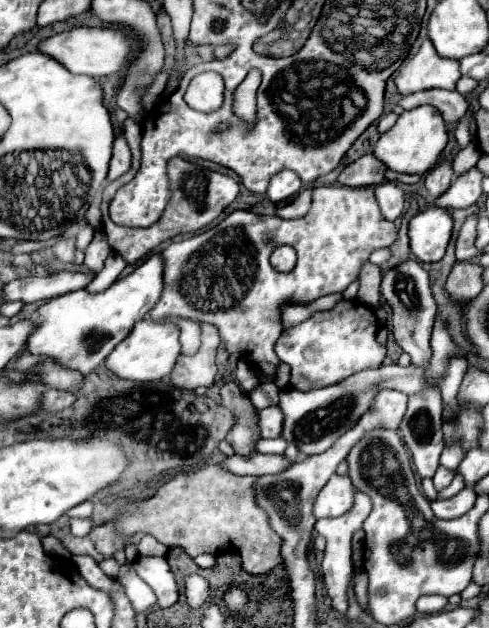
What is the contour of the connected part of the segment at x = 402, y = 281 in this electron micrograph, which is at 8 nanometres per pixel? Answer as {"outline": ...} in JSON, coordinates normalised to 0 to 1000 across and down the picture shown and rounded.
{"outline":[[[830,414],[781,436],[777,465],[806,497],[802,503],[806,541],[818,548],[826,561],[838,564],[843,583],[859,583],[871,589],[879,580],[879,532],[888,519],[888,503],[892,503],[892,481],[879,465],[875,433],[859,424],[859,417]]]}

